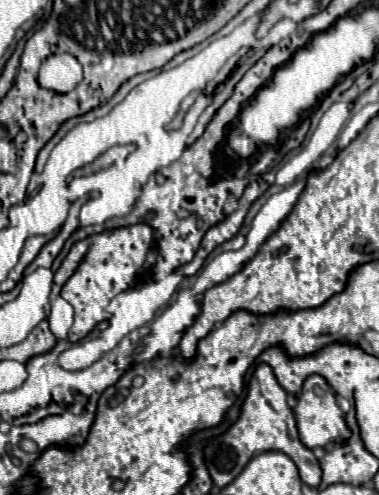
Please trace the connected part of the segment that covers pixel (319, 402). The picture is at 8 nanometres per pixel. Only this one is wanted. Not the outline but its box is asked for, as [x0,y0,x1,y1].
[294,375,350,449]

